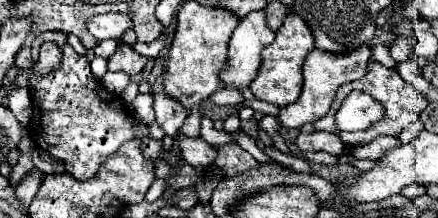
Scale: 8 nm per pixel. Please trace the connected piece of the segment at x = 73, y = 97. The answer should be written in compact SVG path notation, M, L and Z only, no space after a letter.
M45 32L33 40L33 58L37 58L43 40L53 40L63 48L63 64L49 76L37 76L31 72L29 90L33 96L33 118L29 122L29 134L37 148L45 150L53 158L65 162L67 172L79 180L91 178L99 166L113 156L125 140L143 138L143 154L149 160L161 156L161 140L151 140L147 126L133 120L131 112L123 112L119 96L107 92L89 70L87 56L77 54L67 42L65 32Z

